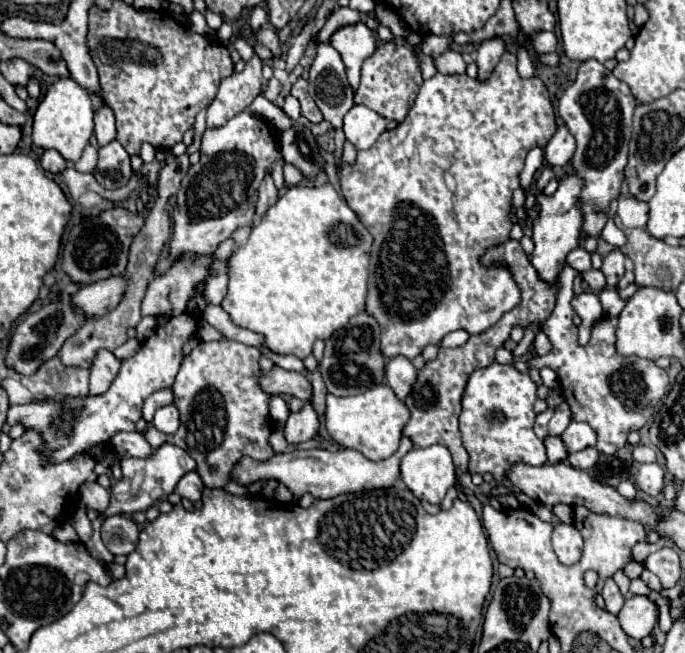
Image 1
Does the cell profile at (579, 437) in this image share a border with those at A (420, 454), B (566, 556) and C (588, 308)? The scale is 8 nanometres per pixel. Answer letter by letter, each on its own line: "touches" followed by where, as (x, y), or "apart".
A: apart
B: apart
C: apart

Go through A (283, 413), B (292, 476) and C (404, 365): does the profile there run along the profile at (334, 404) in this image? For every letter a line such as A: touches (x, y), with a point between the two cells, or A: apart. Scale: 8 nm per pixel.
A: apart
B: touches (371, 459)
C: touches (393, 391)

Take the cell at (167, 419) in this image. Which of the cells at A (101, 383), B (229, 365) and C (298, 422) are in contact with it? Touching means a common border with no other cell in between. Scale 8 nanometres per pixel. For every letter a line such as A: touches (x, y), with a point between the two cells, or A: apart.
A: apart
B: touches (177, 414)
C: apart

